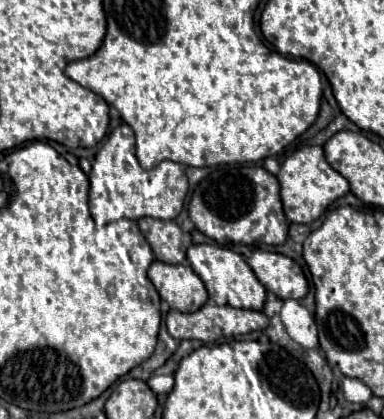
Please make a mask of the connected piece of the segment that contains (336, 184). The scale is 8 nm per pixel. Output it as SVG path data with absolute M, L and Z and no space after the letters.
M301 147L293 155L289 155L279 173L277 173L279 185L281 185L281 203L283 211L290 223L309 224L321 217L329 205L333 205L339 197L349 193L349 181L337 173L325 159L321 147Z

